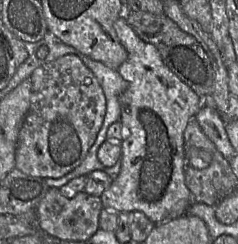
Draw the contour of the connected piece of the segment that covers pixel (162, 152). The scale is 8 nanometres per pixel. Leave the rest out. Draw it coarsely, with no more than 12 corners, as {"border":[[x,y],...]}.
{"border":[[114,23],[121,169],[103,208],[155,224],[194,203],[184,130],[205,103]]}

